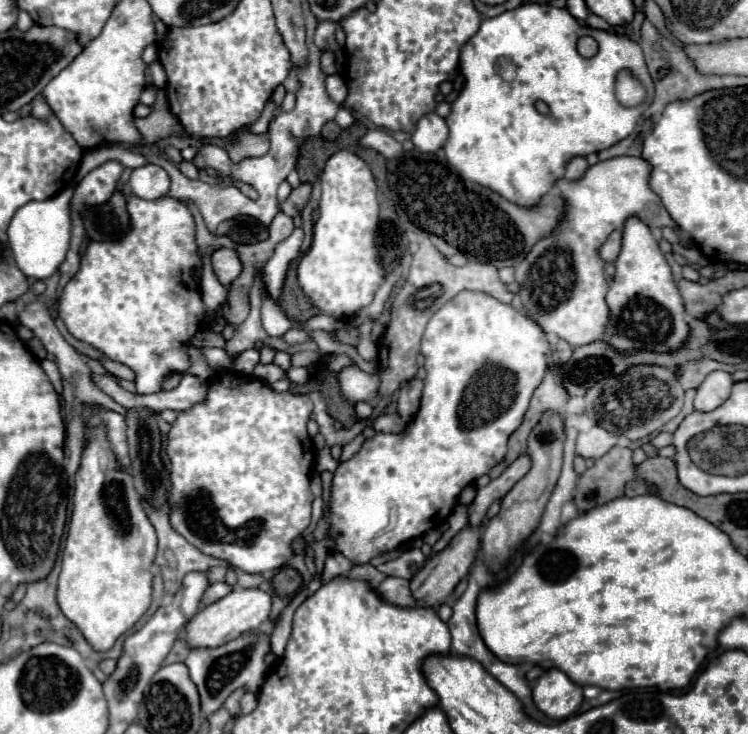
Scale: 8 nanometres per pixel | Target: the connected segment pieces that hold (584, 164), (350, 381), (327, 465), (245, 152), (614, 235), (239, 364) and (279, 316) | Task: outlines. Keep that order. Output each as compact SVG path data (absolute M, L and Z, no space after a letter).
M574 157L568 165L566 165L566 179L580 179L584 175L584 171L588 169L588 161L586 157Z
M356 365L346 367L340 373L340 389L342 389L342 395L350 403L368 401L370 405L376 405L378 385L380 385L380 379L376 375L368 375L362 369L358 369Z
M324 445L324 447L318 451L318 455L316 455L316 469L318 469L318 471L334 471L336 467L338 467L338 461L332 459L330 447Z
M242 129L242 131L236 131L232 133L230 137L222 139L222 137L214 137L212 139L214 145L218 147L224 147L230 155L232 161L242 161L246 157L262 157L268 153L270 149L270 139L268 139L268 133L262 133L262 135L256 135L252 133L250 129Z
M616 229L610 233L610 237L606 239L606 243L600 247L600 257L604 261L616 261L618 253L620 253L620 241L622 241L622 231Z
M256 349L242 351L232 363L232 371L240 371L240 373L246 373L246 375L252 375L252 369L254 369L254 365L258 361L260 361L260 353Z
M266 297L262 305L262 325L270 337L284 335L288 329L294 327L293 322L274 305L270 297Z

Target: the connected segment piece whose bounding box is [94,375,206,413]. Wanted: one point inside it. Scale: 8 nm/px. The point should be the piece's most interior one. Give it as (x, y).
(191, 390)

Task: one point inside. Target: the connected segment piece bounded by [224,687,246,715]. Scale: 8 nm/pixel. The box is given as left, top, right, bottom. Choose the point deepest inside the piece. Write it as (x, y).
(231, 704)

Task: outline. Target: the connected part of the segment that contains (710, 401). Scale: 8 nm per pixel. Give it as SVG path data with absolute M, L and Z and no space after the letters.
M724 371L710 373L704 383L698 387L698 393L694 397L694 409L696 411L714 411L714 407L720 407L732 391L732 377Z

